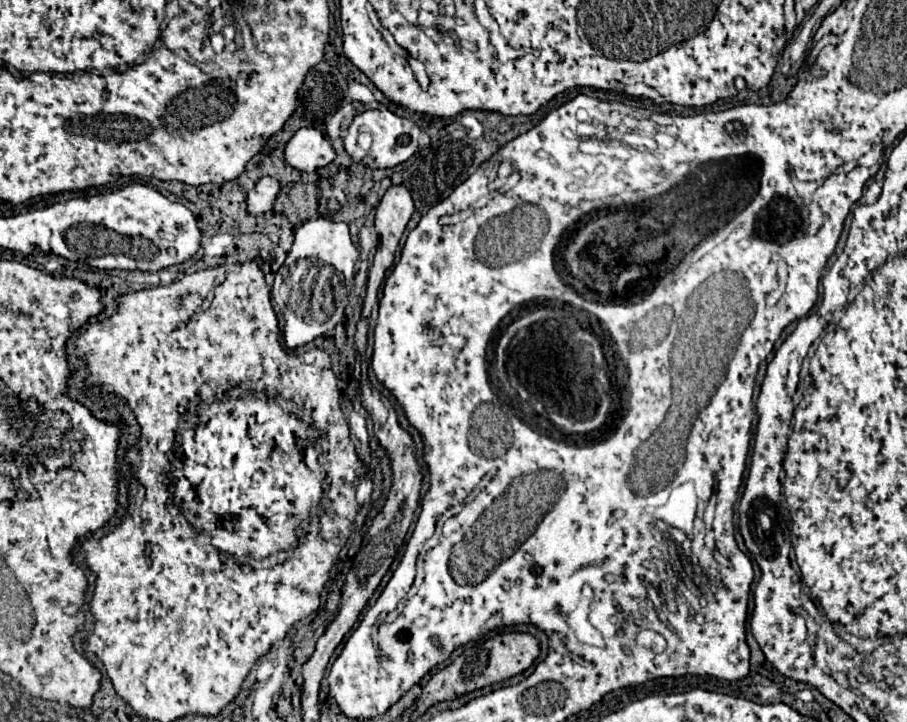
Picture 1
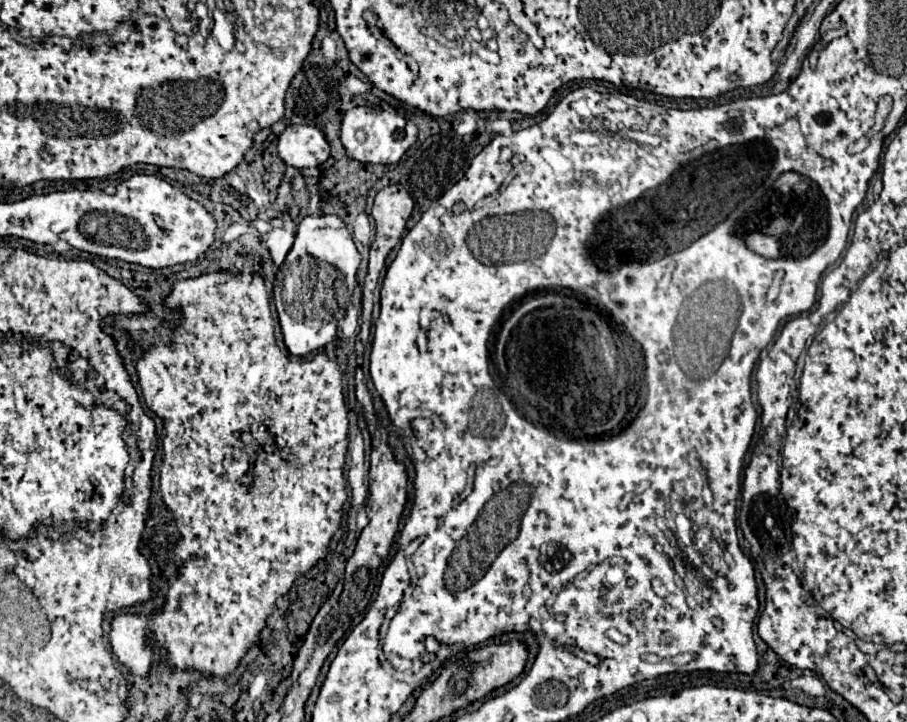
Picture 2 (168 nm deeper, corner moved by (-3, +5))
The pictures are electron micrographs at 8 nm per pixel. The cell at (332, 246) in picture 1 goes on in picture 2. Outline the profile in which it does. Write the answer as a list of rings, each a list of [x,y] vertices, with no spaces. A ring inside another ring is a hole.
[[[338,215],[306,217],[298,225],[296,243],[276,273],[274,305],[280,317],[284,343],[292,355],[306,355],[330,343],[338,319],[346,315],[346,301],[356,285],[360,253]]]

